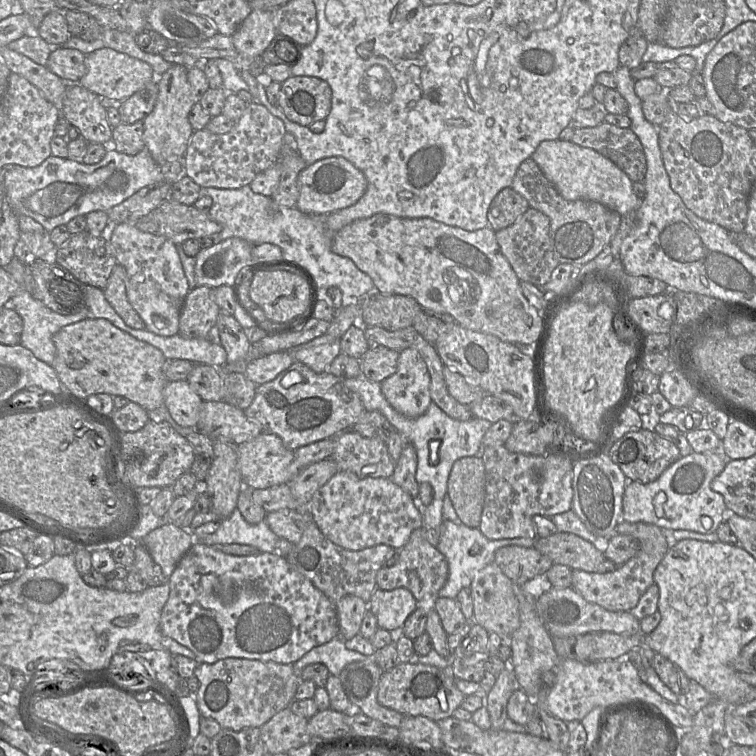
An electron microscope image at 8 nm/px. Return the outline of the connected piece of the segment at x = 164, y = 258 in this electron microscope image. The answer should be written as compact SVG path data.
M111 224L109 243L119 265L126 270L128 301L141 317L145 329L161 336L173 336L179 331L179 317L189 292L176 245L158 234L140 231L134 224Z

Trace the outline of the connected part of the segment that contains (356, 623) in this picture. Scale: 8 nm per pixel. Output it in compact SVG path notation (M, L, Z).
M347 595L336 602L338 614L338 637L344 641L349 640L360 633L360 627L368 603L359 597Z

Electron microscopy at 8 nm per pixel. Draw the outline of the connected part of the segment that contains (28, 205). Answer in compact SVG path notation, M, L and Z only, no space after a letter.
M108 146L105 157L97 164L84 164L81 160L63 159L54 156L48 157L39 166L26 168L19 165L6 165L2 169L4 173L4 196L13 211L18 215L26 215L39 224L47 232L54 228L67 225L77 216L85 216L90 212L108 212L138 190L163 180L160 166L154 161L147 149L134 156L122 154Z

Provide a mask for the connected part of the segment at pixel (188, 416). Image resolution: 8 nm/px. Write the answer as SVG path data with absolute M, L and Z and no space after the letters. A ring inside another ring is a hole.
M186 380L167 382L164 405L172 419L182 427L196 429L203 400Z

